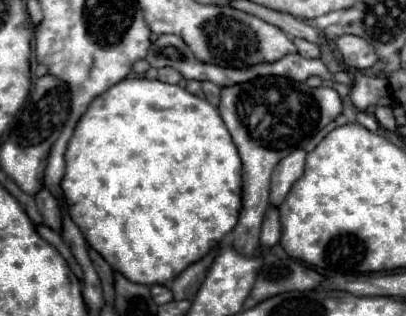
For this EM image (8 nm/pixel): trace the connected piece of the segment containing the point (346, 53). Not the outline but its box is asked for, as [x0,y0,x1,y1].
[337,35,377,69]

